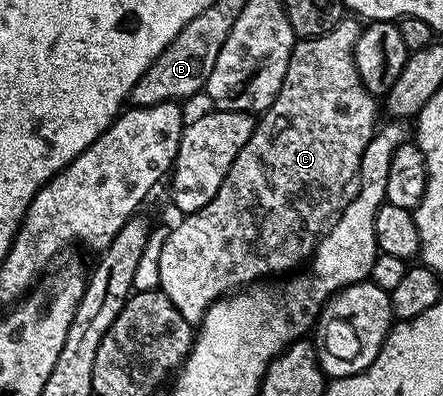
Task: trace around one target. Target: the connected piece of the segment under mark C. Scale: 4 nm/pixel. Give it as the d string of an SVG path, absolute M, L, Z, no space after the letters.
M345 17L340 20L338 25L334 25L334 29L330 29L326 33L322 33L321 35L313 35L311 37L304 37L297 42L296 46L292 49L292 56L290 57L290 61L288 62L288 68L286 69L286 77L282 81L282 89L278 89L278 93L274 97L274 101L268 106L268 110L263 112L259 116L258 122L256 124L256 132L252 134L250 137L250 141L246 141L246 145L242 145L242 149L238 153L238 157L234 157L234 165L230 165L230 173L226 173L226 177L222 181L222 185L218 189L218 193L214 193L214 197L208 204L205 205L202 209L198 209L194 213L190 213L189 215L184 215L181 218L181 223L174 226L169 230L168 236L166 237L166 245L162 245L162 257L160 259L160 266L158 277L160 278L160 286L159 290L164 291L166 297L170 299L177 307L178 311L182 313L182 317L186 319L190 324L198 325L204 319L204 314L210 309L210 305L216 302L217 299L223 299L229 293L235 292L237 289L243 288L245 285L251 284L253 281L260 281L263 275L276 275L279 271L288 271L291 272L293 269L291 267L296 267L300 262L311 260L312 252L315 251L317 242L322 234L322 232L329 226L330 220L343 208L346 199L344 195L344 186L347 185L348 182L355 180L360 173L360 162L362 161L362 153L366 153L366 145L370 145L370 141L372 140L373 135L376 134L378 130L378 122L376 123L376 103L377 100L372 96L369 91L366 89L366 85L362 85L362 77L358 77L358 69L354 65L354 45L358 41L358 37L360 36L360 32L362 30L362 23L359 18L356 17Z

